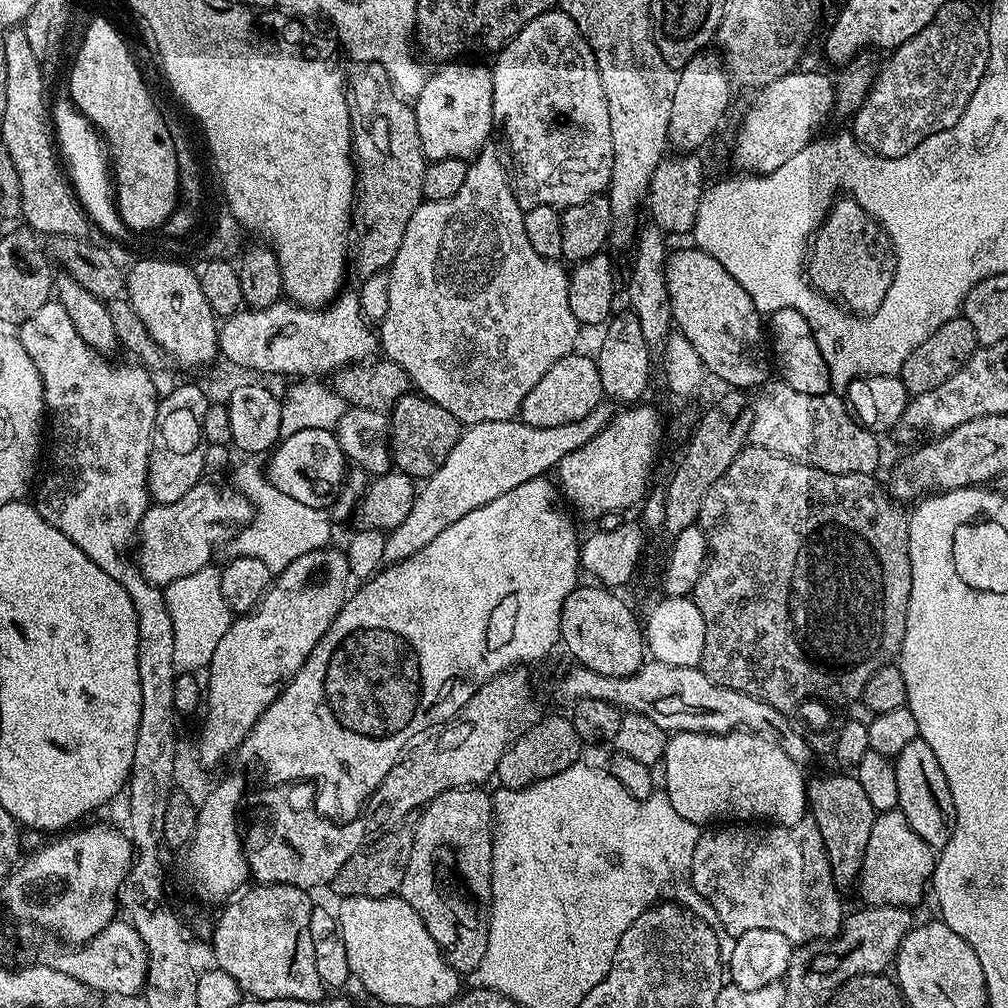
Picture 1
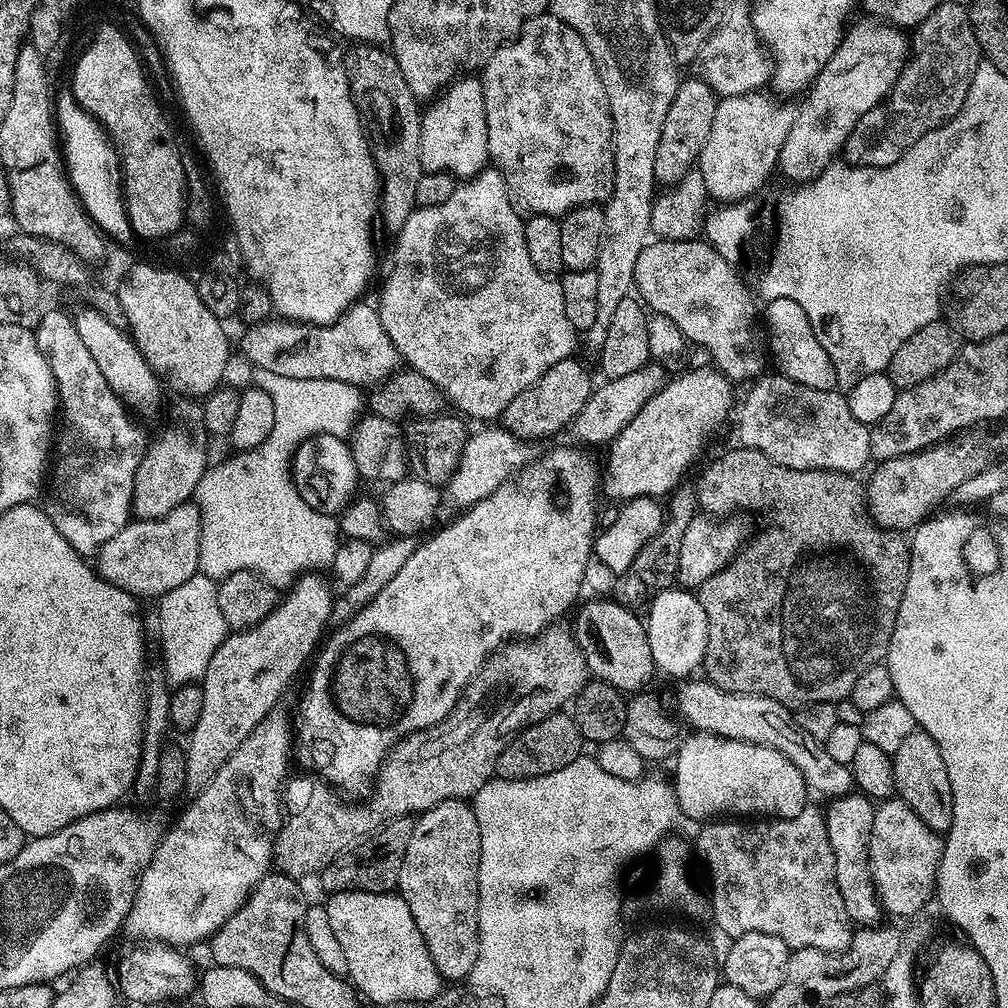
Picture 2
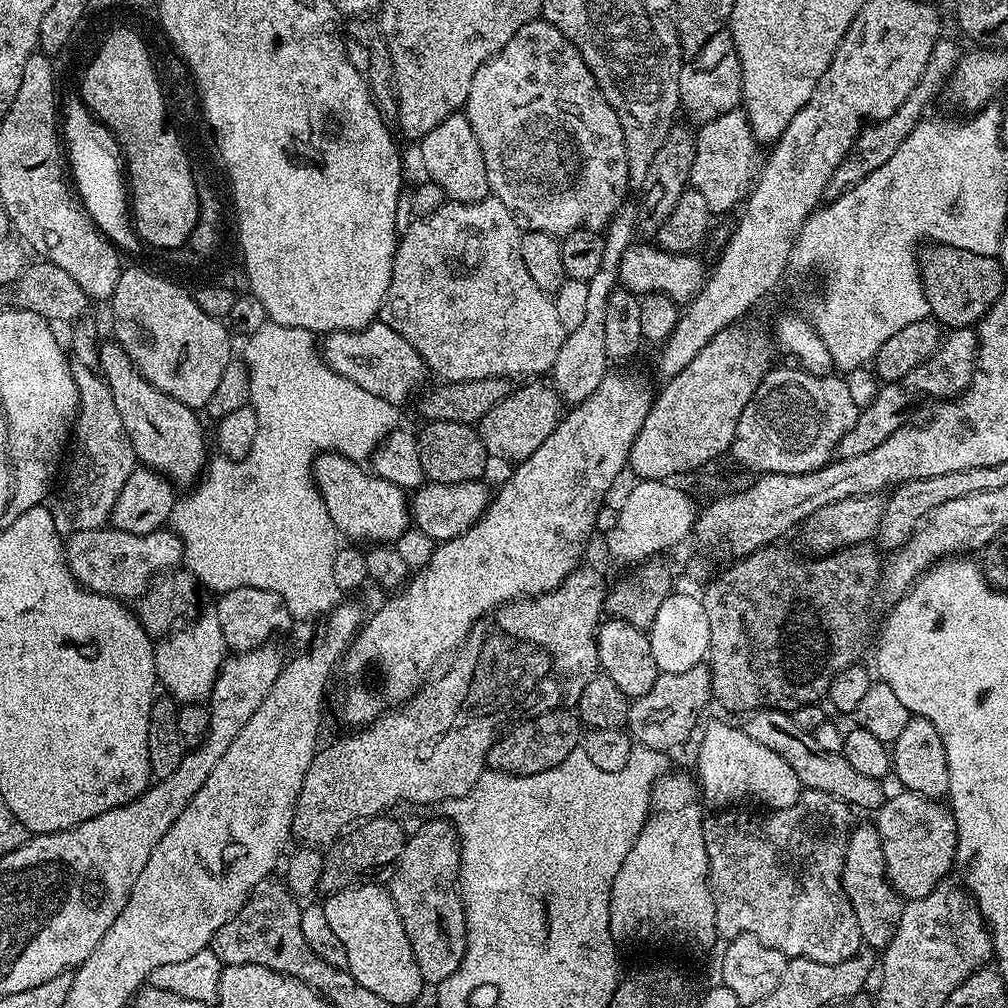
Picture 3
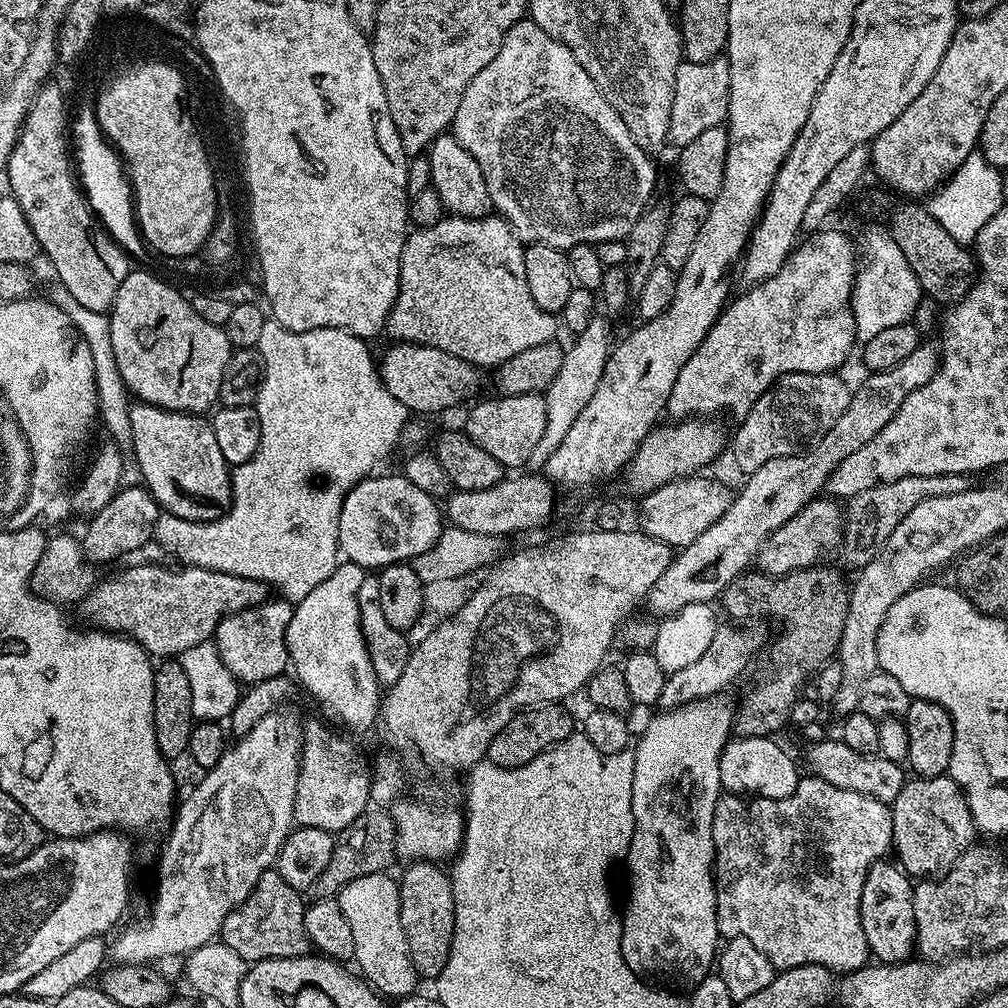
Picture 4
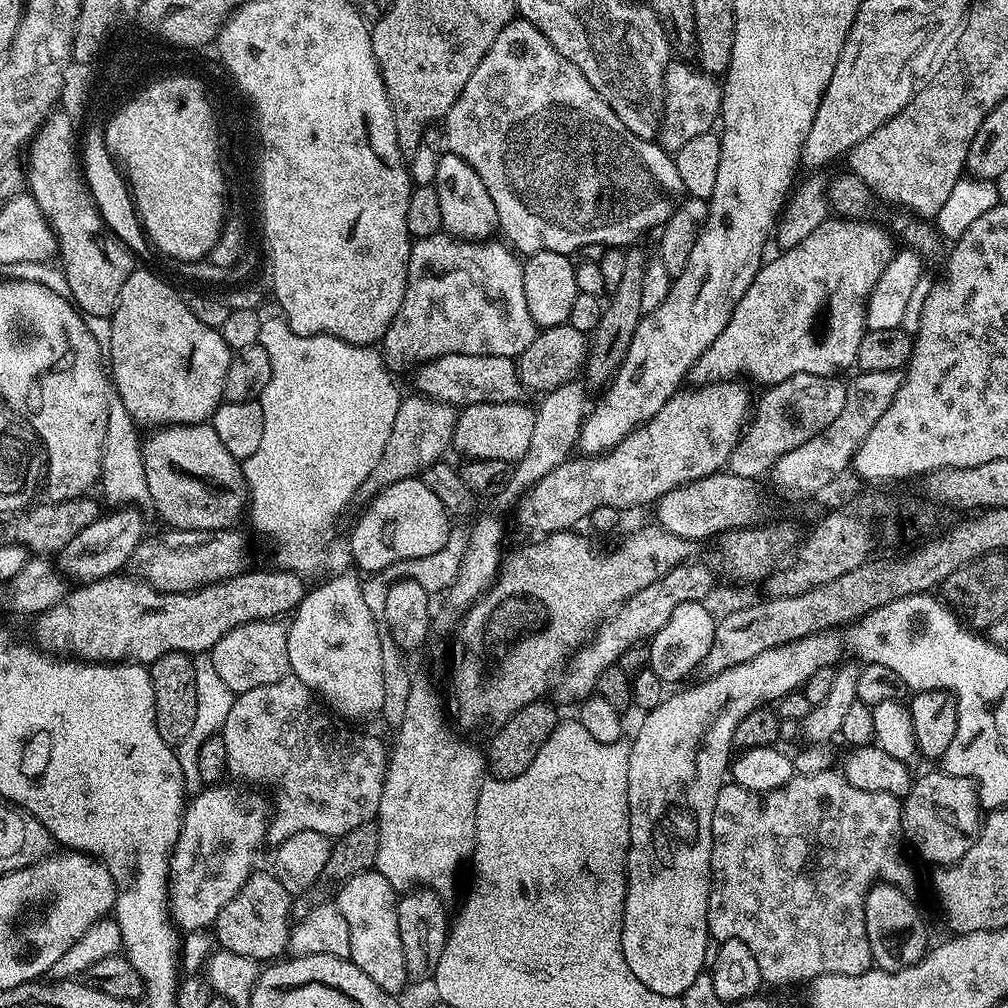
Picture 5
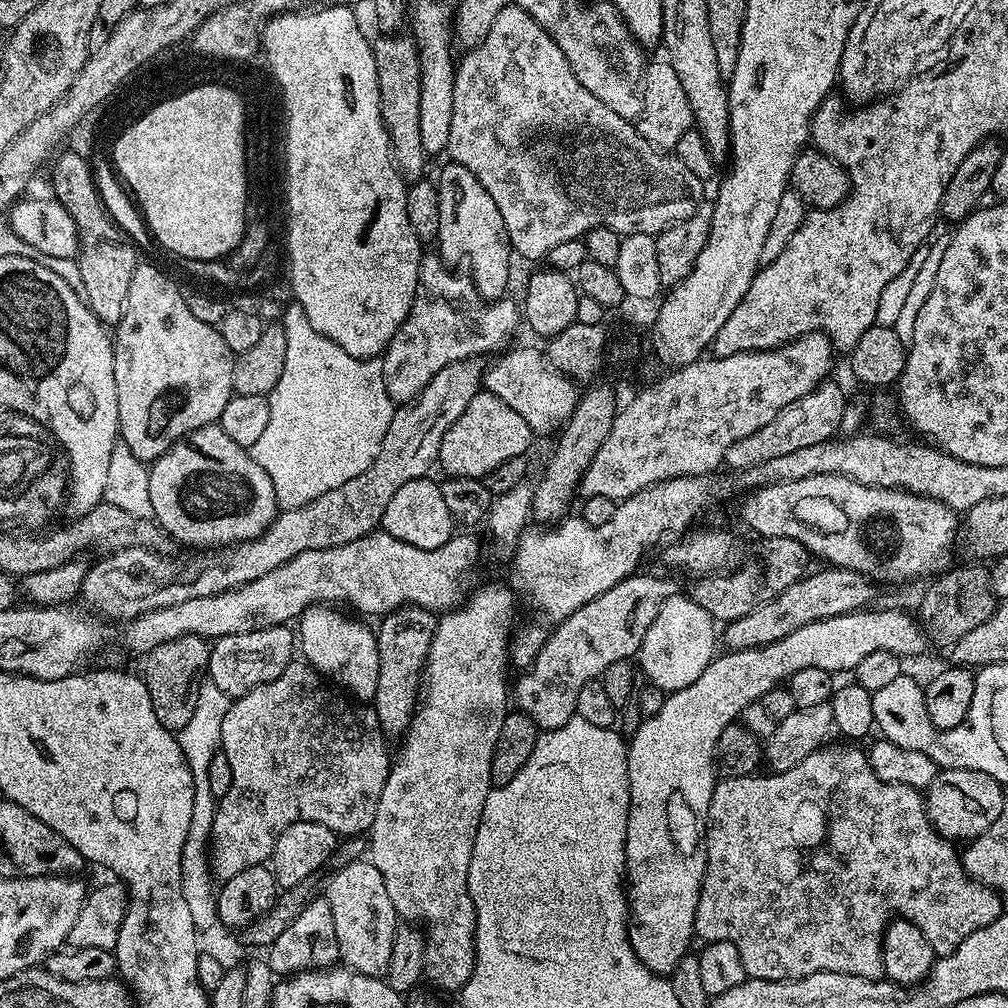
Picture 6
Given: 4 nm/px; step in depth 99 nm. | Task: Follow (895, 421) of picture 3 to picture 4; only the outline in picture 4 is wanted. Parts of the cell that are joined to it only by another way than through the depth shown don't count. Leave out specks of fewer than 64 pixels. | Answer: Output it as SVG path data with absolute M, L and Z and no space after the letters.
M922 342L914 350L914 354L910 354L910 358L902 358L902 362L888 372L874 372L865 375L865 380L857 388L854 388L852 401L849 402L842 418L838 418L838 422L834 422L834 426L830 426L827 434L817 440L811 448L796 456L770 458L770 462L758 466L756 472L747 473L745 480L748 481L745 482L744 489L733 495L732 505L726 510L726 514L722 514L722 518L718 518L718 522L714 522L714 526L702 530L702 534L698 534L698 538L694 538L694 542L690 542L673 555L670 566L666 566L662 578L658 578L658 582L654 582L654 586L647 594L646 605L648 604L649 608L647 611L653 617L663 618L673 616L678 610L682 610L682 606L712 604L715 596L716 599L723 597L726 586L730 586L730 582L734 582L734 578L743 576L749 565L753 563L756 551L768 539L769 534L790 518L794 518L794 514L798 514L798 510L806 507L811 500L817 499L818 493L825 489L830 474L834 474L836 467L842 462L846 462L846 458L850 458L850 454L854 454L854 450L866 446L866 442L870 442L870 438L874 438L874 434L878 434L878 430L882 430L882 426L886 426L886 422L890 422L890 418L894 418L894 414L898 414L898 406L902 406L902 402L906 402L906 398L914 390L918 390L918 386L924 386L928 379L936 373L937 363L937 345Z

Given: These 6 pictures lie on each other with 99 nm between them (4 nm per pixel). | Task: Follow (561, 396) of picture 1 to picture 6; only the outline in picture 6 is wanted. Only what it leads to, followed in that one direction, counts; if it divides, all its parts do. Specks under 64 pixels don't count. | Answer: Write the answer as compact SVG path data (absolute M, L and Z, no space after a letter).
M480 390L476 396L471 398L470 404L466 406L466 410L462 411L458 420L446 430L441 440L438 468L439 470L441 468L445 472L443 475L448 478L457 476L458 478L483 480L498 466L502 466L502 462L524 456L532 440L534 441L534 433L530 430L530 426L526 426L526 421L523 420L522 414L518 414L518 410L510 410L510 406L502 402L502 398L486 390Z

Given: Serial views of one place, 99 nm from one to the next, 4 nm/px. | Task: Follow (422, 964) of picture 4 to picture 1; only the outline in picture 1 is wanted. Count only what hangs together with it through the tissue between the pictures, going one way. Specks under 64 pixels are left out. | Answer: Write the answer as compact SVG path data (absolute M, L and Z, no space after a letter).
M480 786L470 788L451 788L442 794L438 794L438 798L434 798L430 803L424 805L419 813L420 821L414 824L412 828L412 849L410 850L410 858L406 862L406 874L402 878L402 886L399 895L410 906L414 906L414 910L418 914L418 918L422 918L422 922L426 926L426 930L430 930L430 938L434 938L434 942L438 942L440 953L446 958L446 962L454 971L467 974L467 972L475 973L482 962L482 954L486 954L486 938L488 937L488 909L492 902L492 834L494 825L492 823L492 798L491 795Z

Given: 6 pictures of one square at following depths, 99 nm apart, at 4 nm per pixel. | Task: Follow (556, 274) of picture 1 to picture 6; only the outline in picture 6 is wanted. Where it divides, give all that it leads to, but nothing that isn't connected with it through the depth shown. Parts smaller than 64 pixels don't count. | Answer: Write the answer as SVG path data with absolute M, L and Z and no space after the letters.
M504 298L504 312L492 312L488 320L492 320L492 324L484 328L484 336L476 336L476 332L472 332L472 328L468 328L456 312L448 312L444 304L420 304L420 308L412 308L406 322L402 322L388 343L388 349L382 353L382 378L393 405L411 404L443 367L468 357L479 357L482 354L479 352L495 353L495 348L507 336L515 334L516 323L519 325L522 320L522 312L517 301L515 304L514 299Z

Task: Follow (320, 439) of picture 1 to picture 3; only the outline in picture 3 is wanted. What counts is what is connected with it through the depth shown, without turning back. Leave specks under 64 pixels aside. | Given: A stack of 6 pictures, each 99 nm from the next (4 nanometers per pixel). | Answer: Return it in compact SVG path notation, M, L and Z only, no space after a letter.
M322 452L312 463L312 477L316 480L316 489L320 491L320 500L326 502L326 510L341 537L349 536L352 542L365 540L368 546L388 546L410 528L410 500L405 489L373 474L363 463L340 456L337 452Z

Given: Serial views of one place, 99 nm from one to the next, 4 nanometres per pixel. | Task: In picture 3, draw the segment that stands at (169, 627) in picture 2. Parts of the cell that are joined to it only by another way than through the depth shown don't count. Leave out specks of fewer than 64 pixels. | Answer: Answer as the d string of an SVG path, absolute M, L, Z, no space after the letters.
M201 611L183 626L157 639L154 647L154 670L163 689L181 705L204 704L211 697L214 682L219 678L230 649L222 634L215 611Z

